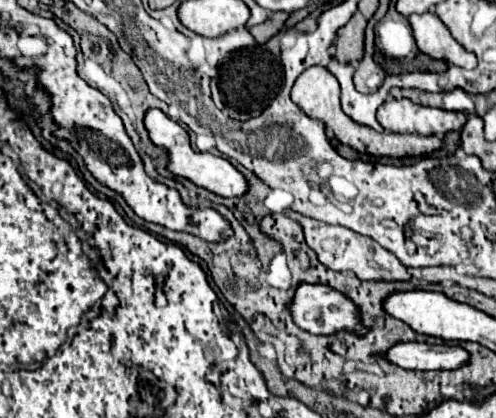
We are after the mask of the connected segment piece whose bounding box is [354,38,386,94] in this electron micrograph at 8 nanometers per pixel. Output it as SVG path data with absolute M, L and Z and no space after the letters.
M366 38L366 50L364 50L364 58L360 60L356 72L354 72L354 86L368 94L368 92L376 92L382 82L384 82L384 76L386 72L374 62L374 40L372 38Z

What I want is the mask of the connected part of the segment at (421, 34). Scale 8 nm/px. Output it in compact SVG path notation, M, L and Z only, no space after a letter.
M434 12L412 14L408 16L408 20L412 24L420 52L438 60L446 60L460 68L476 68L476 54L466 50L458 40L454 40L448 26Z

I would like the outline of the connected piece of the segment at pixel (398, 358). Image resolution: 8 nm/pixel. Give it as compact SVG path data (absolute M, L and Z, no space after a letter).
M406 342L386 352L386 358L408 370L456 370L468 364L470 354L462 346Z

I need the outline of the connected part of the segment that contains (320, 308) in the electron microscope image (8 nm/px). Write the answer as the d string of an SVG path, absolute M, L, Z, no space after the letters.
M300 284L296 288L294 302L290 304L290 310L292 310L294 322L310 334L332 336L338 332L350 332L350 334L362 338L370 330L368 326L364 326L358 306L352 300L348 300L344 294L340 294L334 288L324 286L324 284Z

